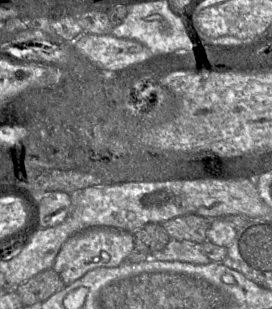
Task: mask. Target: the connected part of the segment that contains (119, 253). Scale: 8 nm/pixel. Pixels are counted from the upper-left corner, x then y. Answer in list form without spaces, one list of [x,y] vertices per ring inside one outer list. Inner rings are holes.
[[[86,227],[64,242],[52,269],[59,274],[65,285],[70,285],[95,268],[121,265],[134,249],[133,232],[110,227]]]

